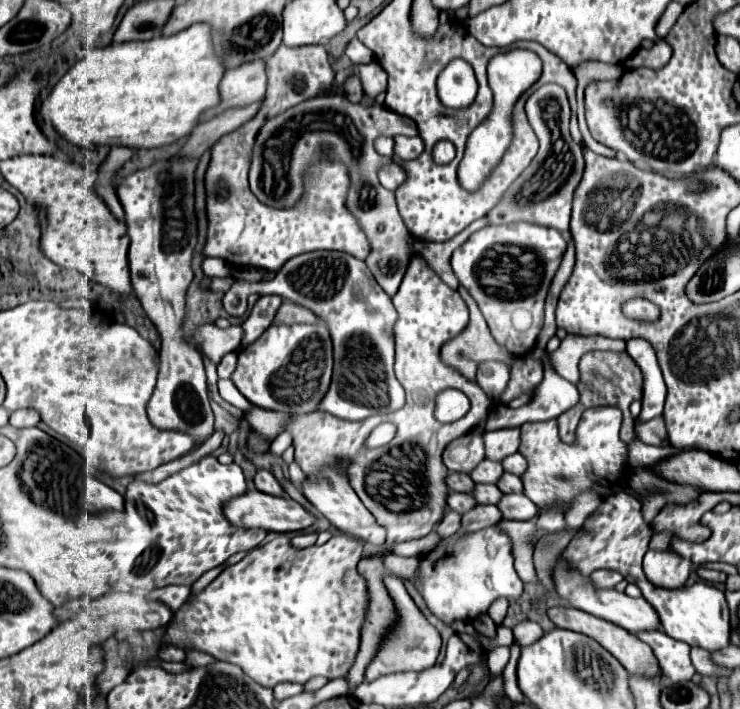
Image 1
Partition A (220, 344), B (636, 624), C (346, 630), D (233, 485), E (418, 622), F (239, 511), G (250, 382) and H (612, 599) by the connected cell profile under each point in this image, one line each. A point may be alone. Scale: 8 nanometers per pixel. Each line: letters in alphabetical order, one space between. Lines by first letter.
A
B H
C
D
E
F
G

